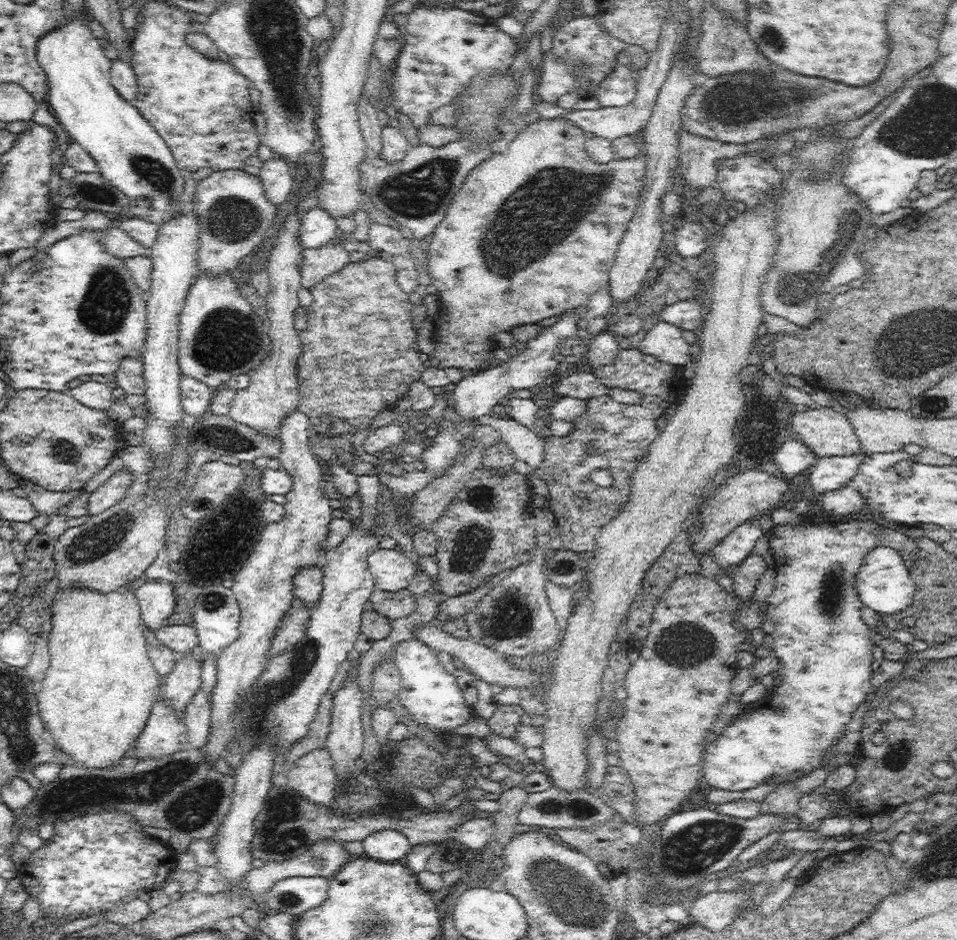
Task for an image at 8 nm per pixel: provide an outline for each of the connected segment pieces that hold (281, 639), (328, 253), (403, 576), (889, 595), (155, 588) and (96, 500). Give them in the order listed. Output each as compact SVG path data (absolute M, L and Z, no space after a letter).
M295 598L290 609L276 627L268 658L274 658L277 653L304 641L311 618L310 611L311 609L308 609L302 600Z
M326 244L318 248L302 249L302 264L300 264L300 285L310 289L322 282L328 274L342 270L350 263L350 255L344 245Z
M380 548L367 557L375 589L397 592L405 590L420 567L401 551Z
M881 545L870 550L870 553L864 558L864 564L856 576L856 589L864 607L871 608L880 615L893 616L896 612L904 611L912 604L916 596L914 578L910 577L910 570L904 565L902 555L894 548Z
M143 580L136 585L141 620L153 631L162 627L175 610L175 588L170 582Z
M128 471L114 473L102 486L90 493L86 518L102 514L110 506L118 504L118 501L126 496L126 490L130 488L130 484L135 478L136 476Z

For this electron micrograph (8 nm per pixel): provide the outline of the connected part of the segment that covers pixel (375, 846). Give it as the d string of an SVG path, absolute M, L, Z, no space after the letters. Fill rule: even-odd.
M382 829L364 838L365 856L380 861L403 861L411 851L410 841L404 832L398 829Z

